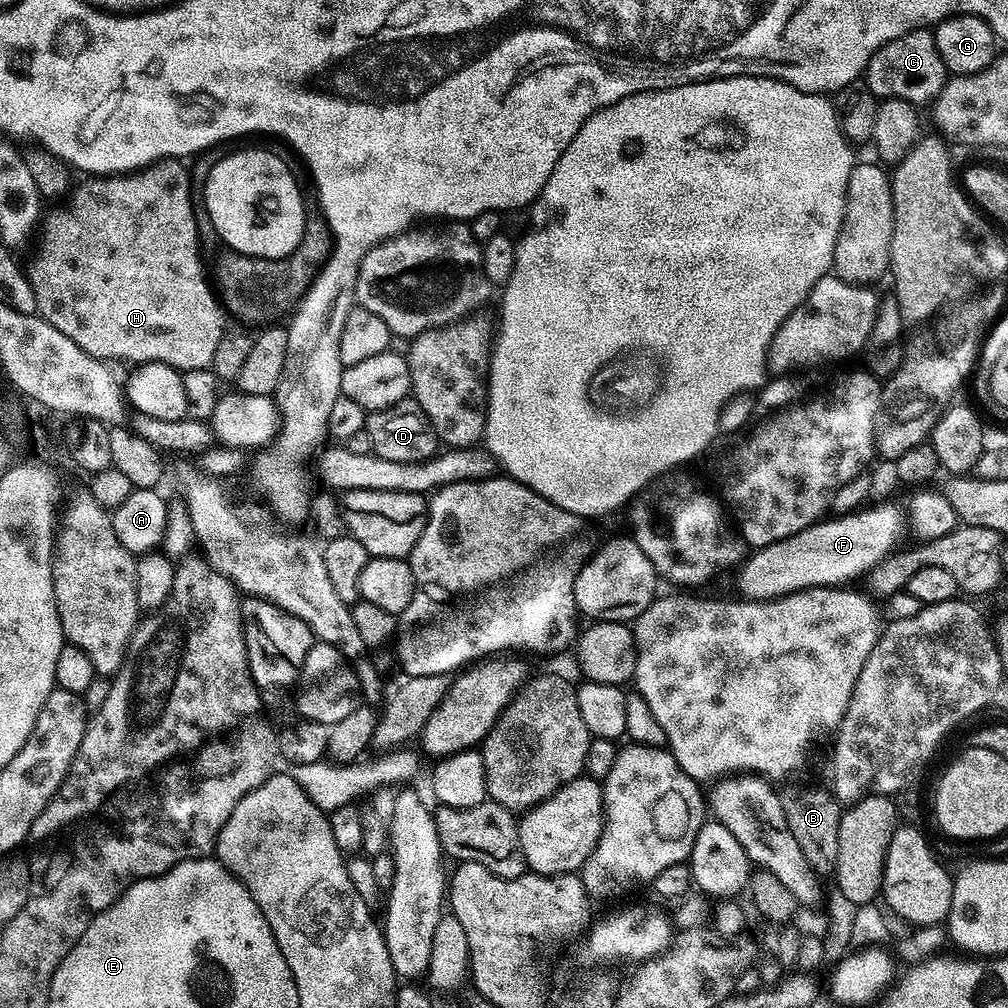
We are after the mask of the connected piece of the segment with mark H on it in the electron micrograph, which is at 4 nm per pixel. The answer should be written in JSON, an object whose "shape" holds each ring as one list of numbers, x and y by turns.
{"shape":[[169,158,158,160,156,163,140,169,139,172,84,178,80,185,77,183,71,189,70,195,67,197,68,205,65,208,56,208,49,216,47,213,43,217,44,240,37,242,36,253,33,254,32,261,26,264,28,281,34,290,36,299,36,312,95,359,105,362,136,360,132,362,137,365,168,364,171,368,185,373,195,368,208,368,214,358,214,350,218,347,218,342,222,342,222,338,226,335,225,309,222,307,209,277,208,280,204,277,204,264,200,261,200,240,196,237,196,212,192,209,192,184,188,181,187,170,180,164,183,163,179,159]]}

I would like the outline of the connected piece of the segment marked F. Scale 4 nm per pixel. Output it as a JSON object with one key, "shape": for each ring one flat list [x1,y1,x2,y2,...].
{"shape":[[884,504,878,508,868,507,861,507,849,516,821,519,806,530,798,530,798,534,790,534,790,538,782,538,770,546,755,549,739,565,739,595,750,600,776,600,780,596,788,596,791,592,801,592,807,588,835,588,847,585,852,582,848,580,856,580,859,576,861,579,882,557,889,555,897,547,900,524,902,528,901,509,899,512,892,504]]}

